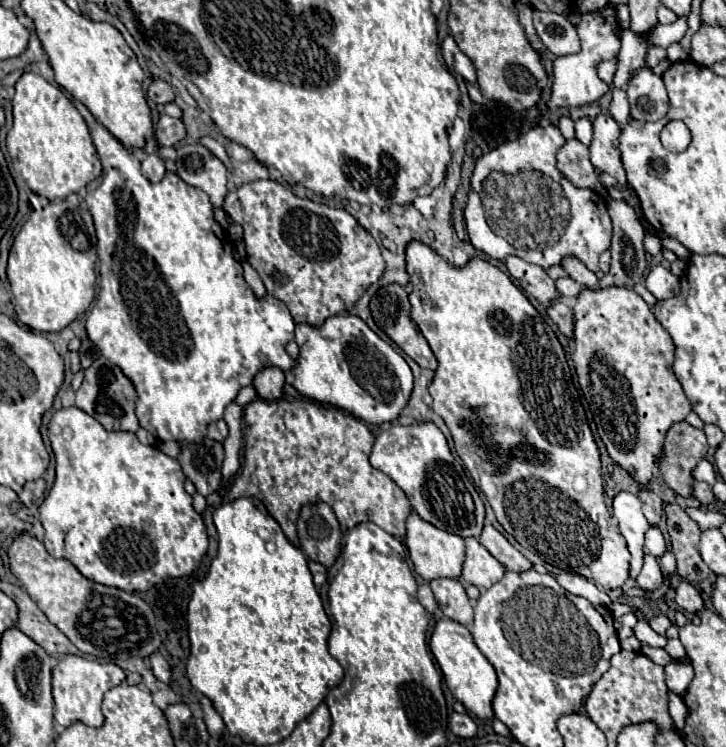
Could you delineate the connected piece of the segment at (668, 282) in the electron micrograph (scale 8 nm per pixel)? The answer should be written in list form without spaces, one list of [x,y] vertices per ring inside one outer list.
[[[656,265],[646,277],[646,289],[656,299],[670,299],[680,291],[680,281],[668,269],[664,269],[662,265]]]

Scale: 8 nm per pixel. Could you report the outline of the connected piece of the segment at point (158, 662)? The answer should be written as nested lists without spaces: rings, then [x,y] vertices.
[[[158,651],[152,653],[148,659],[150,659],[150,667],[152,667],[154,675],[156,675],[160,681],[170,683],[170,665],[166,663],[166,659],[164,659]]]

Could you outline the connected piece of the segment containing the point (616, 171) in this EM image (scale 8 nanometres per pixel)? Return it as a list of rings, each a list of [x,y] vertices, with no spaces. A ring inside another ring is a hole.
[[[602,113],[594,119],[592,125],[594,125],[594,139],[590,143],[592,165],[596,167],[596,171],[610,173],[612,177],[616,177],[616,181],[620,185],[626,185],[630,189],[622,161],[620,161],[620,149],[618,149],[620,127],[618,127],[618,123],[608,113]]]

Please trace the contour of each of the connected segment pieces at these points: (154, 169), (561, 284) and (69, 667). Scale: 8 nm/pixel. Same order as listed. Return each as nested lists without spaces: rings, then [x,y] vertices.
[[[146,155],[144,161],[142,161],[142,173],[144,177],[148,177],[150,181],[160,181],[166,173],[166,167],[164,167],[164,161],[158,157],[158,155]]]
[[[560,277],[554,281],[556,283],[556,291],[562,295],[562,297],[578,297],[580,293],[580,285],[576,285],[576,281],[572,281],[570,277]]]
[[[68,655],[58,661],[52,669],[52,695],[54,695],[54,719],[68,727],[74,721],[82,721],[90,727],[100,727],[104,723],[104,715],[100,711],[102,697],[110,687],[116,687],[124,681],[124,671],[114,663],[100,663],[94,659],[84,659],[78,655]]]

